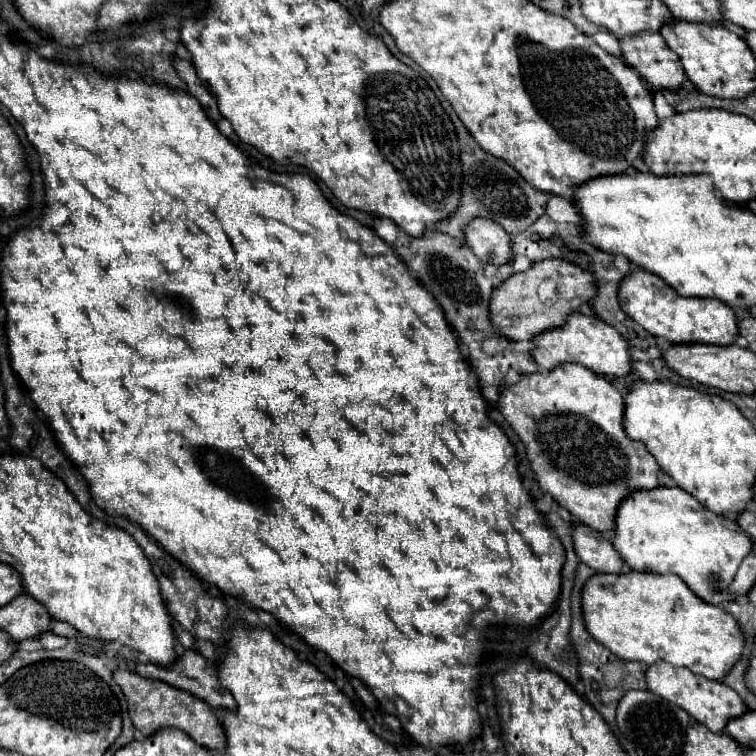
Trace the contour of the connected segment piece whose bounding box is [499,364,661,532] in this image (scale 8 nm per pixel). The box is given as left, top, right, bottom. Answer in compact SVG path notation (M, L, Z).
M563 364L559 368L553 368L551 372L535 372L523 376L517 384L503 388L499 408L505 420L523 440L539 486L573 516L599 532L615 530L617 508L629 494L661 486L657 478L661 474L661 468L651 452L641 442L631 440L625 434L625 400L621 392L605 376L591 372L581 364Z

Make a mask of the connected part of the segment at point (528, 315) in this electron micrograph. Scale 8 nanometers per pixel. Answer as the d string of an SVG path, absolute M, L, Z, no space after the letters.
M551 258L533 264L525 272L517 272L509 280L505 280L491 298L491 320L493 326L509 340L533 340L537 334L559 328L565 320L595 298L595 276L581 268L575 262L567 262L561 258Z

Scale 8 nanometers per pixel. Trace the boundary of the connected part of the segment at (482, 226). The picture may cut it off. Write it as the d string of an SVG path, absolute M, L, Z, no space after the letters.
M477 218L465 228L465 238L469 248L483 262L501 266L513 262L515 252L511 246L511 236L493 220Z

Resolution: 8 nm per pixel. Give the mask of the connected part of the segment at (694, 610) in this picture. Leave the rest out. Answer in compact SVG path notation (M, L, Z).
M627 572L623 576L595 574L583 590L583 614L587 630L599 644L611 648L615 656L623 660L639 660L647 666L663 660L673 666L685 666L693 674L707 676L711 680L723 680L729 670L739 662L745 646L745 632L739 622L725 612L721 606L707 604L693 594L687 584L675 574L653 574L653 572Z

